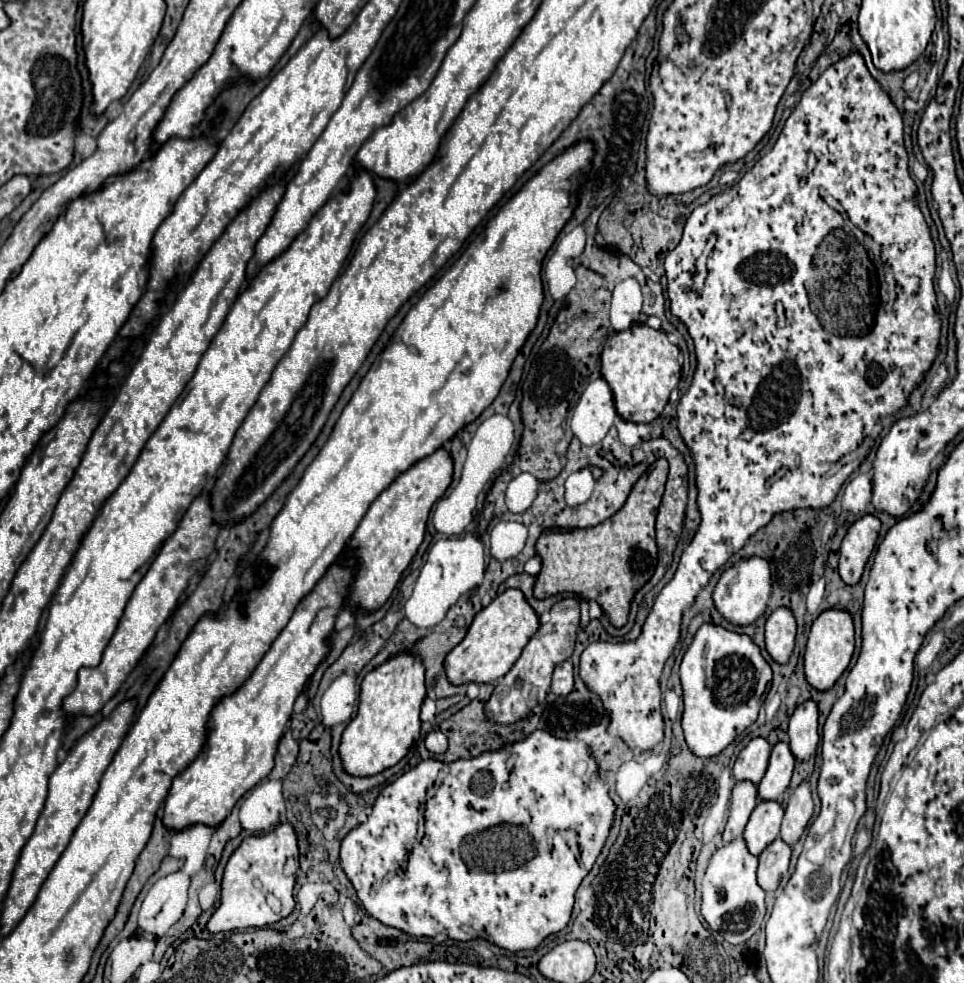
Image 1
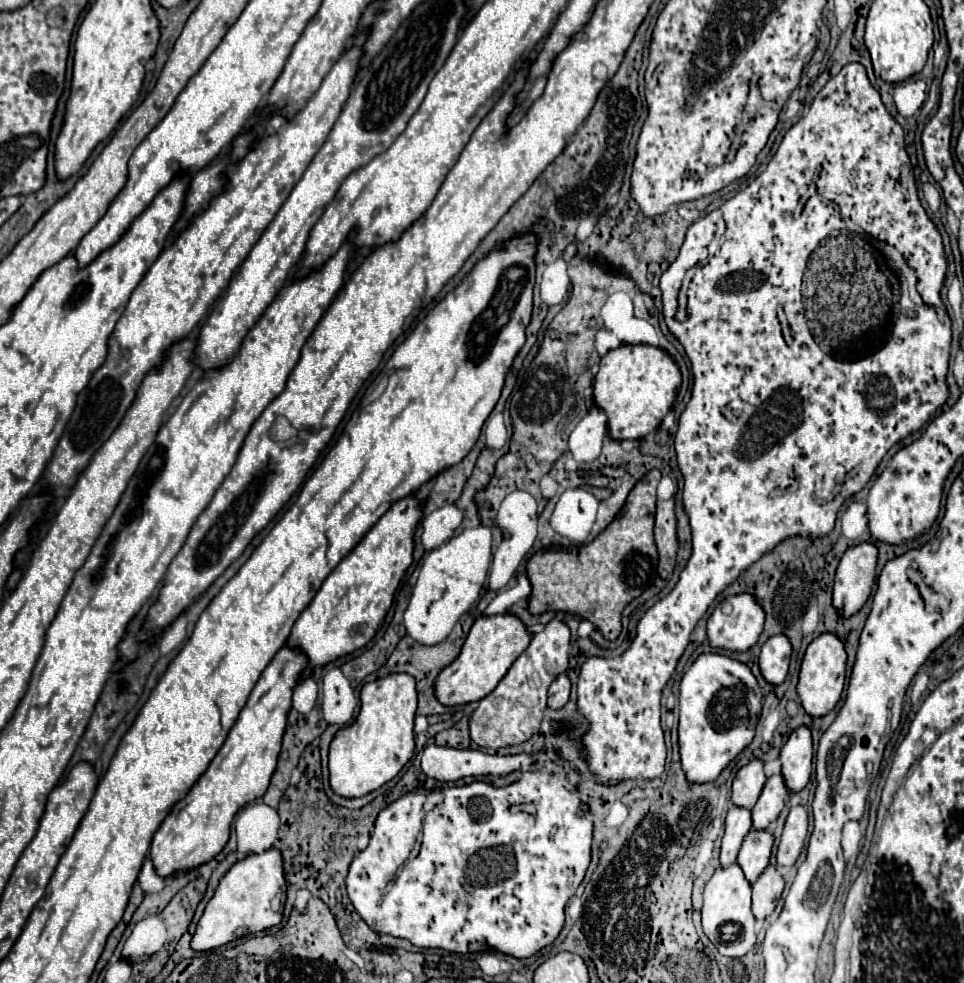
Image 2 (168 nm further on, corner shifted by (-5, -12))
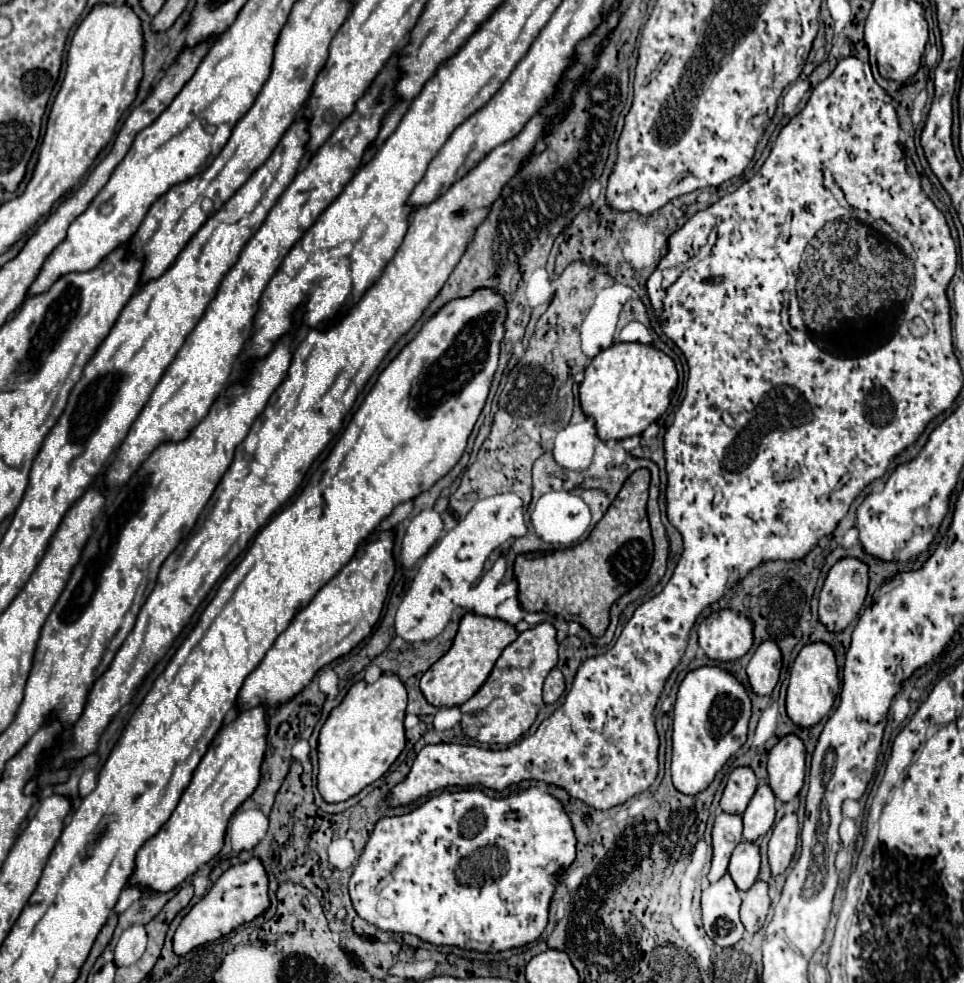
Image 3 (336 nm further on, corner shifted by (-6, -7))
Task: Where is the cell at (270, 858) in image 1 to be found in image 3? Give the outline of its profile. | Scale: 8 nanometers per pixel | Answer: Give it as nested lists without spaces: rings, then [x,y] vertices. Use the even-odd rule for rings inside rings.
[[[252,858],[244,864],[236,864],[228,868],[216,884],[210,888],[210,892],[192,906],[192,910],[182,918],[178,924],[174,938],[172,938],[172,950],[176,956],[188,954],[192,948],[202,946],[206,942],[218,940],[224,934],[230,934],[234,928],[238,928],[244,922],[254,920],[270,906],[268,898],[268,876],[264,872],[264,866],[258,858]]]

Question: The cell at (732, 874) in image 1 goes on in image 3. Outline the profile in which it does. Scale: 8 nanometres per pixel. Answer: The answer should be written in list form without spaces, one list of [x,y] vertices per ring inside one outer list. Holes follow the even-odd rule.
[[[724,874],[718,882],[708,884],[702,890],[702,920],[706,934],[718,946],[734,946],[742,934],[744,926],[738,918],[740,892],[734,882]]]

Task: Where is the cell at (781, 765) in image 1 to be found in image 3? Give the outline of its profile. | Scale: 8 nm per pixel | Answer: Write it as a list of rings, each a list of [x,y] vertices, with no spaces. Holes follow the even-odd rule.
[[[768,784],[758,786],[756,794],[752,796],[752,800],[746,808],[746,814],[742,814],[742,820],[744,820],[742,836],[746,842],[756,842],[772,828],[774,814],[776,814],[774,802],[776,802],[776,798],[774,798],[770,786]]]

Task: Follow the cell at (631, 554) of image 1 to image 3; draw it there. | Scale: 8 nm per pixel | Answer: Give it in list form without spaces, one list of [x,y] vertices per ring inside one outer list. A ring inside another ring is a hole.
[[[638,468],[628,476],[616,500],[604,514],[604,518],[596,524],[590,536],[564,550],[542,552],[542,554],[522,554],[514,562],[514,576],[518,582],[518,602],[526,612],[550,612],[560,614],[566,622],[578,622],[592,636],[602,636],[610,622],[610,606],[628,590],[636,588],[650,570],[652,564],[652,536],[646,516],[646,500],[648,500],[648,484],[650,472],[646,468]]]

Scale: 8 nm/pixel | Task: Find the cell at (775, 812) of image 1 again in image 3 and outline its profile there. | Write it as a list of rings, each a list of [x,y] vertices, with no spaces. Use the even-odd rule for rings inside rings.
[[[740,842],[732,852],[732,858],[728,864],[728,874],[736,884],[736,888],[740,892],[748,890],[756,882],[758,870],[760,870],[758,846],[752,842]]]

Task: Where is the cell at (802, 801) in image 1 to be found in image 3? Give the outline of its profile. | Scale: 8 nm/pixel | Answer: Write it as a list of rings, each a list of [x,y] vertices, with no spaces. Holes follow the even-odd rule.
[[[786,814],[778,824],[774,824],[768,842],[768,862],[770,862],[772,876],[786,872],[796,850],[796,840],[798,840],[796,814]]]

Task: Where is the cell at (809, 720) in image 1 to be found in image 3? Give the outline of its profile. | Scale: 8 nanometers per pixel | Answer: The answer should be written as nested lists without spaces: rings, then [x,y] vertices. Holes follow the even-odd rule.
[[[788,734],[768,754],[768,786],[778,800],[790,802],[804,784],[804,772],[804,744],[794,734]]]

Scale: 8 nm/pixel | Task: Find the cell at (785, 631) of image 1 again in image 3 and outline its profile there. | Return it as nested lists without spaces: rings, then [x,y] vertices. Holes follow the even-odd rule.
[[[762,642],[754,652],[750,664],[746,666],[748,682],[754,694],[768,696],[780,676],[782,668],[782,654],[774,642]]]

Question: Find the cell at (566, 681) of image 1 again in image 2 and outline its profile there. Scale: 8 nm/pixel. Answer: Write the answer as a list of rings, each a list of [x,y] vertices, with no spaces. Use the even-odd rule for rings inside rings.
[[[563,673],[551,683],[551,687],[549,687],[549,703],[547,705],[551,709],[559,709],[559,707],[563,707],[569,701],[569,695],[571,695],[571,681]]]

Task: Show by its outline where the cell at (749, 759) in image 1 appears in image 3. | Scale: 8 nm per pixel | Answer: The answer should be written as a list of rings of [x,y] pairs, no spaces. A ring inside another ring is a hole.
[[[736,768],[724,786],[720,808],[728,814],[744,814],[748,802],[758,788],[758,780],[750,768]]]

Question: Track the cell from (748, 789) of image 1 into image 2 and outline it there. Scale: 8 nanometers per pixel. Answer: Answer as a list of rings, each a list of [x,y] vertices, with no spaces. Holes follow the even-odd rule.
[[[731,807],[725,821],[725,837],[721,847],[721,865],[727,867],[737,861],[739,847],[745,835],[751,831],[751,809]]]

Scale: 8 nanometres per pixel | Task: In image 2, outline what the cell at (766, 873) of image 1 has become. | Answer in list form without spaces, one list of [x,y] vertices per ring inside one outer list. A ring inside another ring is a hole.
[[[769,865],[761,873],[761,877],[753,883],[753,915],[759,921],[767,919],[775,911],[783,887],[785,887],[785,879],[779,875],[775,865]]]

